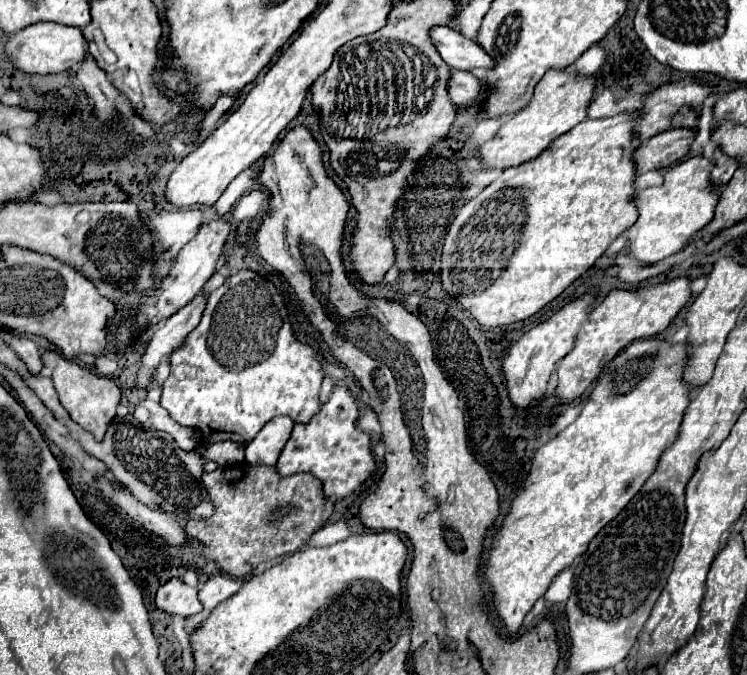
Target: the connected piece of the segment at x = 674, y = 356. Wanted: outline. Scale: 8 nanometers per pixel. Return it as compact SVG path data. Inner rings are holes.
M662 338L634 340L602 372L580 416L536 450L528 480L524 488L518 490L488 560L488 580L494 592L496 612L510 634L518 632L526 612L546 592L552 578L570 566L576 556L584 554L590 540L642 490L664 450L676 442L684 412L690 404L690 386L684 380L688 350L690 346L686 342L670 344Z

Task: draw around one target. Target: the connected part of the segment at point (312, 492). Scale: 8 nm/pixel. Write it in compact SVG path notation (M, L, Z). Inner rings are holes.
M240 464L240 466L228 466L228 468L218 468L216 472L208 474L204 472L202 476L204 486L208 488L208 494L216 506L214 516L206 518L206 520L188 520L186 524L186 532L188 536L198 538L200 542L206 544L206 556L212 558L216 562L216 566L224 572L228 572L230 576L242 578L242 576L250 576L256 566L268 562L268 560L276 560L288 552L296 552L300 550L310 536L332 516L334 512L334 504L330 504L330 500L324 498L322 494L322 482L310 474L310 472L300 472L300 474L292 474L292 476L280 476L276 474L274 466L250 466L250 464ZM280 506L294 506L294 514L284 516L280 522L270 522L270 512L280 508Z

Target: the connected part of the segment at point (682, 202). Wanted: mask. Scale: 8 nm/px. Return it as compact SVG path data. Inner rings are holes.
M692 156L684 162L678 162L676 166L668 168L664 172L664 184L662 186L654 186L654 188L646 188L640 190L636 196L636 206L640 208L640 218L638 222L628 230L628 248L630 254L640 260L640 262L660 262L666 256L672 256L676 252L680 252L688 240L692 240L704 226L708 226L708 222L712 222L714 218L714 210L716 210L716 202L724 190L724 186L720 186L720 190L712 192L712 182L708 182L708 170L712 170L712 160L706 156Z

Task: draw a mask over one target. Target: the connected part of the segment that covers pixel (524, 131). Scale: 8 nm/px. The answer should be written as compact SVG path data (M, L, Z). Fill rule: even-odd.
M568 68L548 70L548 74L544 74L544 78L538 82L530 104L508 124L504 124L492 142L484 142L480 146L480 160L486 162L488 168L510 168L536 158L552 140L560 138L588 116L588 106L596 84L596 76L580 76Z

